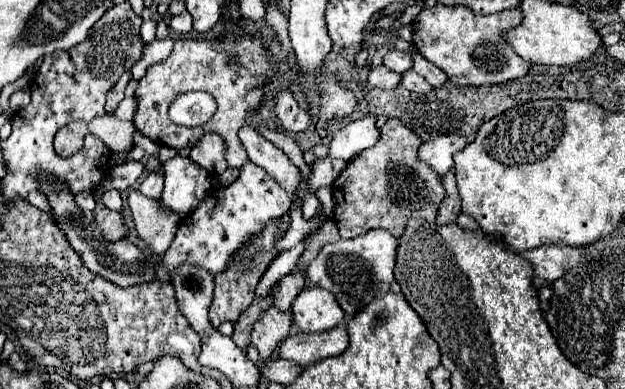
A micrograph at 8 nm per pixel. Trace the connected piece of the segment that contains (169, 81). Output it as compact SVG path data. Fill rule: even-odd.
M224 33L222 41L178 37L174 41L174 49L170 57L148 67L146 75L138 83L138 89L136 89L138 111L134 115L134 123L138 131L150 137L154 143L174 147L174 149L192 147L202 135L218 133L226 145L228 167L238 169L248 161L248 155L238 139L238 131L248 123L248 115L260 107L264 97L262 87L264 83L270 81L270 75L274 75L274 67L262 45L260 35ZM194 89L202 89L214 95L214 99L218 101L218 109L214 117L202 127L174 125L168 117L168 107L172 105L174 97Z

